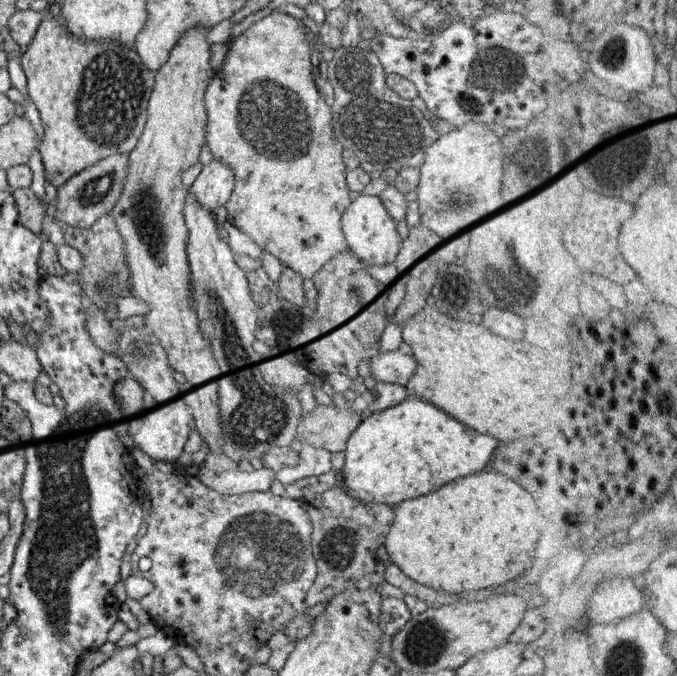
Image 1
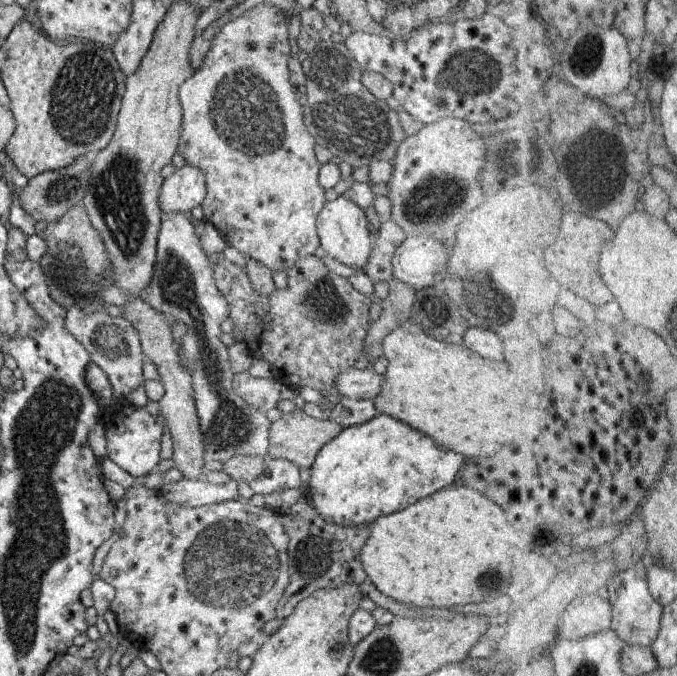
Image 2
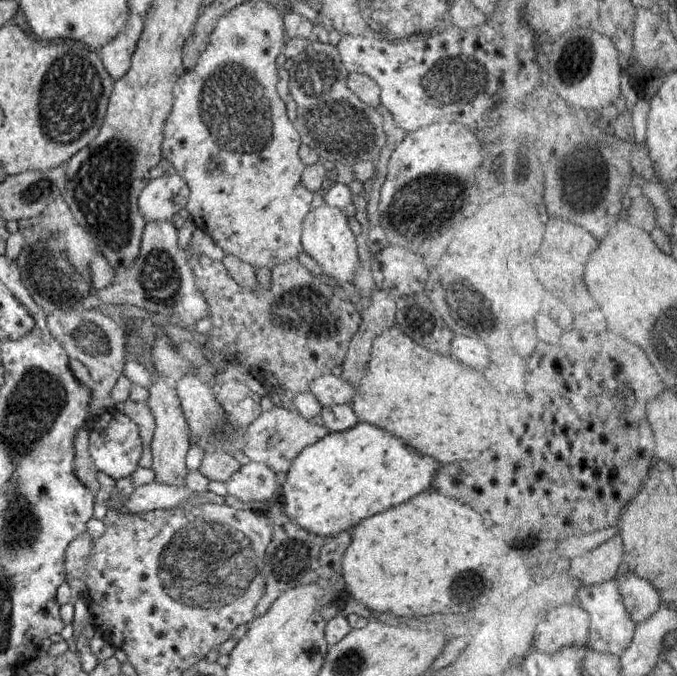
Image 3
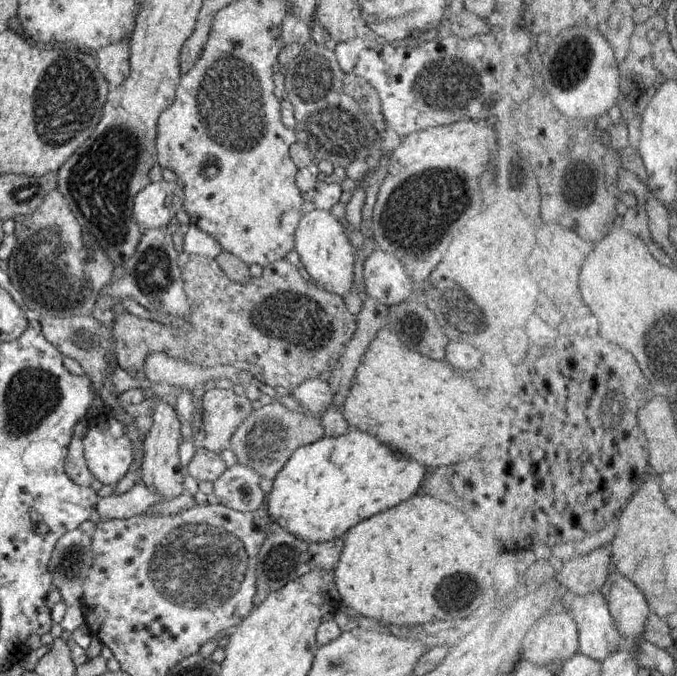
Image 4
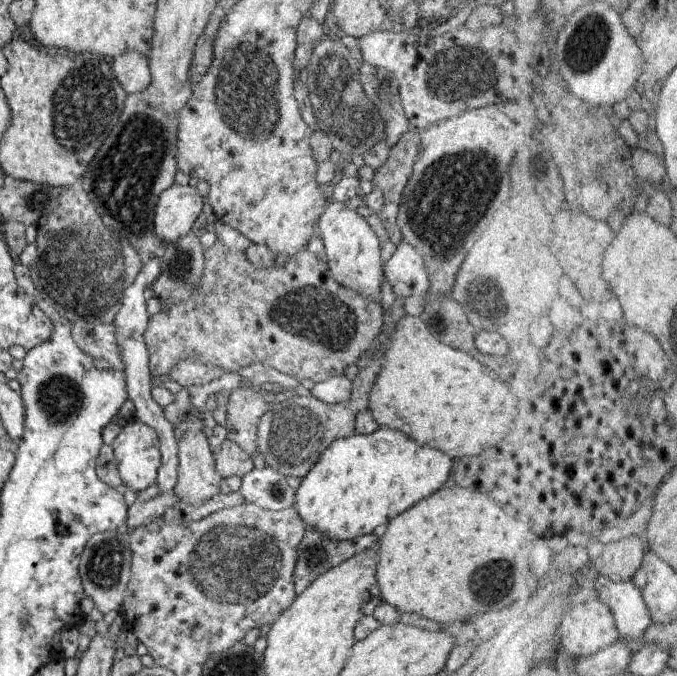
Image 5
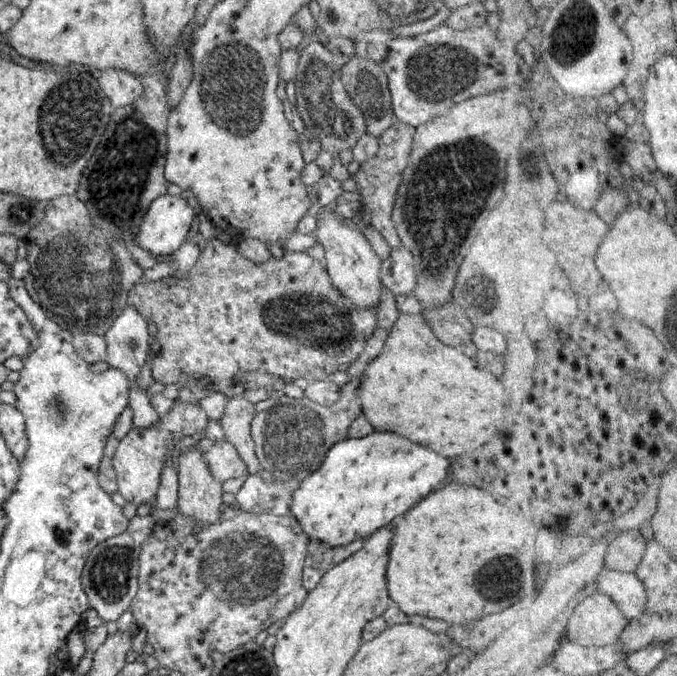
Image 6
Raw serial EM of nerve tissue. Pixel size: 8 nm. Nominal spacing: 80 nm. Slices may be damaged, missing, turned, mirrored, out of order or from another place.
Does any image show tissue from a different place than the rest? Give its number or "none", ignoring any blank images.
none

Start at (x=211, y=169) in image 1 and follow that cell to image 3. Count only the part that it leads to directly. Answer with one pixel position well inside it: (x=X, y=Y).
(x=164, y=197)

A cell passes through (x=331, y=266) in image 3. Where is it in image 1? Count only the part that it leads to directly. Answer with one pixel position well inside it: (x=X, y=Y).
(x=370, y=231)

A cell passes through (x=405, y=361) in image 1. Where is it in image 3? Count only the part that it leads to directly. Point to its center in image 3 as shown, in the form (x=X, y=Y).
(x=331, y=390)

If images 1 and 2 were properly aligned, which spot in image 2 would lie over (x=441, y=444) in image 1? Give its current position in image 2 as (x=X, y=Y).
(x=412, y=459)

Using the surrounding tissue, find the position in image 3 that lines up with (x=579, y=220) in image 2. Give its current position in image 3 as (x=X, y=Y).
(x=563, y=229)

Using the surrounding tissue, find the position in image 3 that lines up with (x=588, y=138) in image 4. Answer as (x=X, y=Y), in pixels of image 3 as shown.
(x=593, y=132)

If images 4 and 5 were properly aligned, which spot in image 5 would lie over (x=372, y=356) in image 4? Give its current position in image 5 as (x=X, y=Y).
(x=399, y=348)

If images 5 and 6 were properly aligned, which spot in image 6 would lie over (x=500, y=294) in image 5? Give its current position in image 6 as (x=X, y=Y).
(x=494, y=290)

